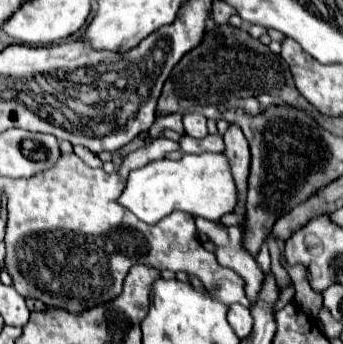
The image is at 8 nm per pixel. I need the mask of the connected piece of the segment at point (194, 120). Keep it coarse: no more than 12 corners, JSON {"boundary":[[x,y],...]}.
{"boundary":[[183,113],[187,135],[207,135],[207,119],[199,113]]}

